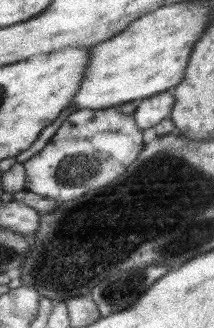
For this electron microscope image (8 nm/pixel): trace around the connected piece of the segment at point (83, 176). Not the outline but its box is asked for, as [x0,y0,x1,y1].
[27,106,145,203]

